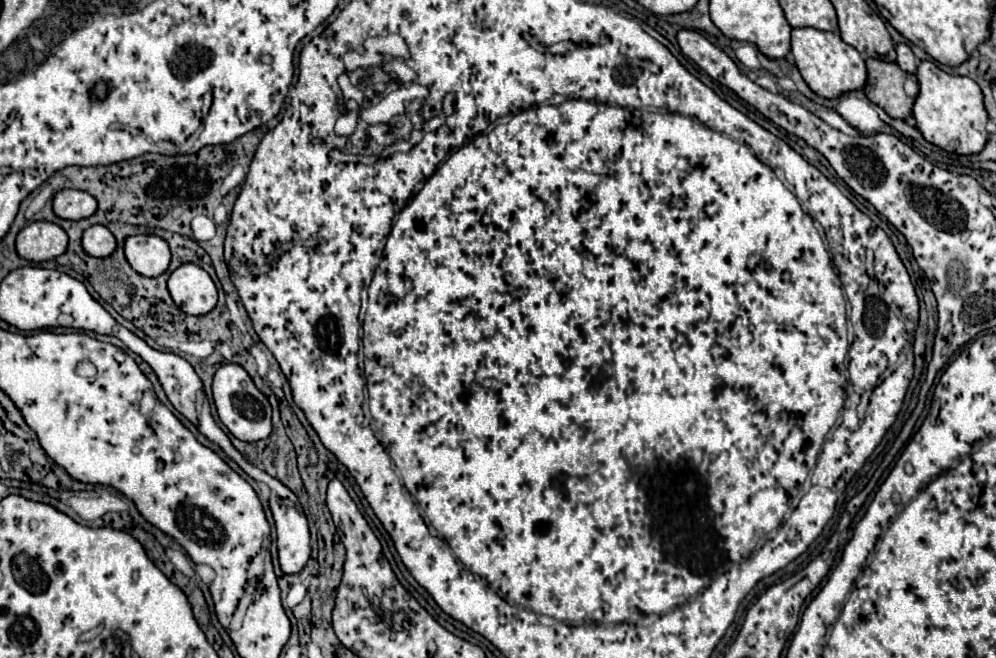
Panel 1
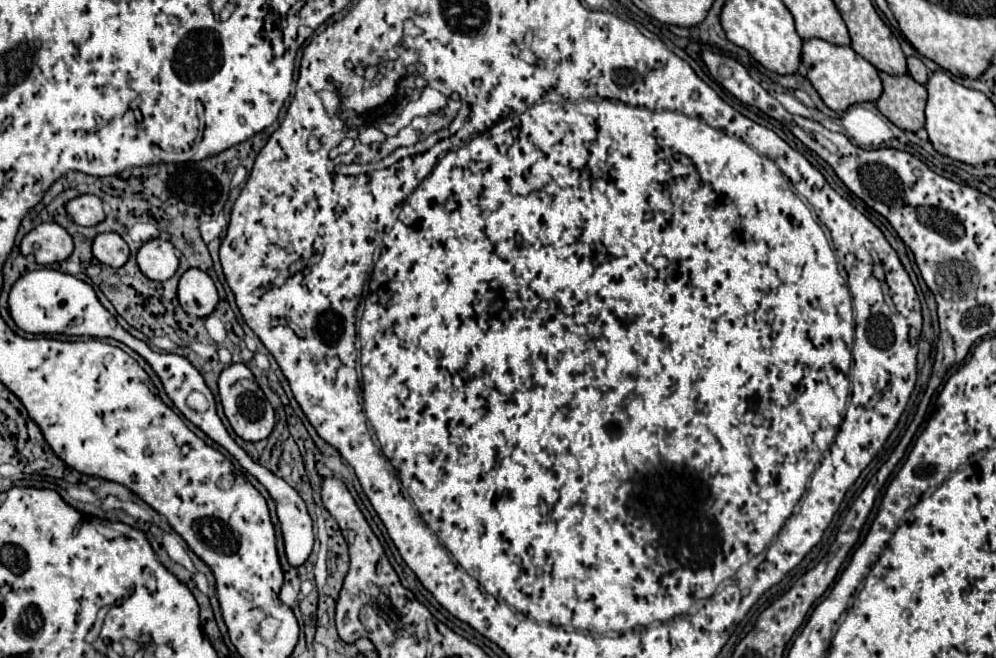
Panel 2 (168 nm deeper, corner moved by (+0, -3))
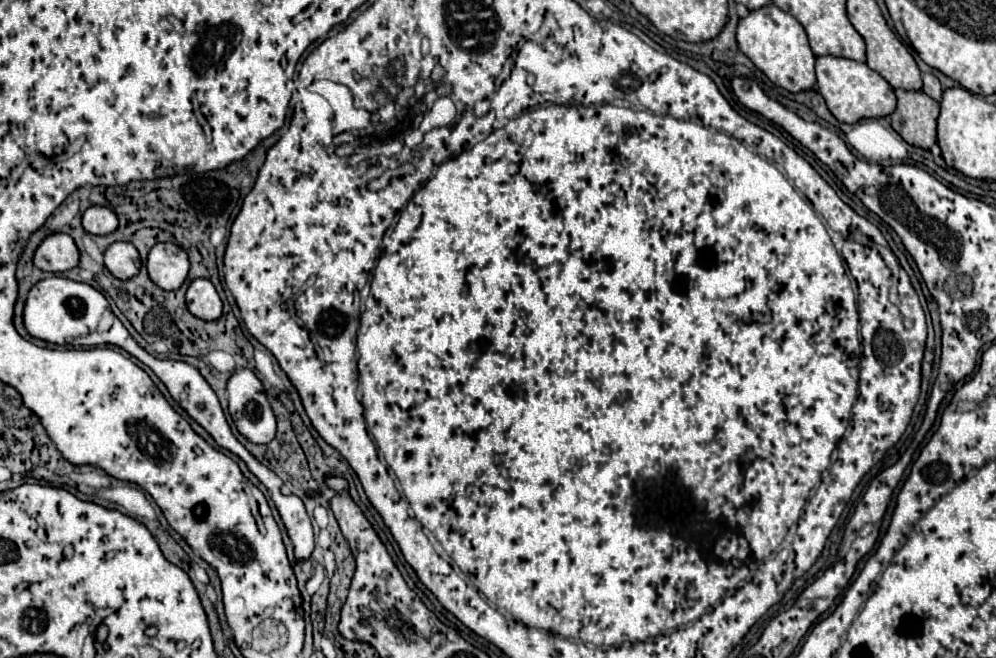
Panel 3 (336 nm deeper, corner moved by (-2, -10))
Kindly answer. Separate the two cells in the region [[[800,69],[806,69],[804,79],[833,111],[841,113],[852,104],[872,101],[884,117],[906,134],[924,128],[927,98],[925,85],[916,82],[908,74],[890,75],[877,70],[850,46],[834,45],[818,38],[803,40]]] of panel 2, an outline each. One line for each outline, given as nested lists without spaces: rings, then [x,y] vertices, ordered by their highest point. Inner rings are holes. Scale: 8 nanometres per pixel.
[[[824,39],[803,40],[800,69],[806,69],[804,79],[818,92],[822,102],[833,111],[846,111],[852,104],[876,102],[883,88],[878,70],[872,63],[858,55],[850,46],[834,45]]]
[[[878,70],[883,91],[876,107],[884,117],[906,134],[923,129],[927,92],[925,85],[910,75],[890,75]]]

